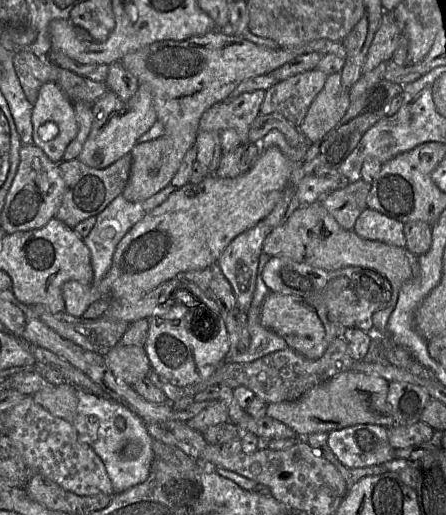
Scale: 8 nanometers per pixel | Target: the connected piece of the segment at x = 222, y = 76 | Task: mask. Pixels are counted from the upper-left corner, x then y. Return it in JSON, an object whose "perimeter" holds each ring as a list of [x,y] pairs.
{"perimeter":[[[219,30],[186,40],[157,41],[126,54],[120,61],[137,78],[139,84],[148,87],[153,98],[157,120],[164,126],[164,134],[155,140],[137,143],[132,148],[130,152],[130,175],[122,192],[123,197],[129,202],[143,201],[170,185],[185,154],[195,144],[199,133],[200,118],[208,108],[215,103],[225,100],[243,80],[253,76],[270,74],[296,56],[310,52],[318,52],[322,55],[331,53],[342,59],[346,58],[346,51],[342,43],[329,39],[318,39],[296,47],[268,48],[257,45],[242,36],[235,34],[225,35]]]}

